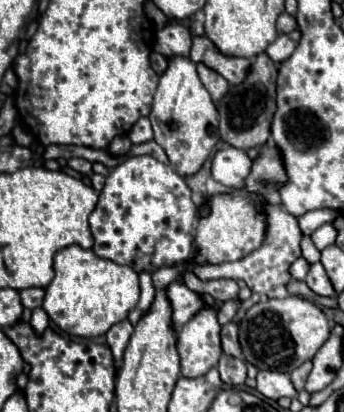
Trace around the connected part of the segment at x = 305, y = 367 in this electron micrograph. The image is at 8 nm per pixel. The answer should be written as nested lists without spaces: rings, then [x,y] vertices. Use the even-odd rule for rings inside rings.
[[[305,362],[305,364],[301,364],[299,368],[295,368],[289,376],[291,376],[291,382],[293,382],[293,386],[295,386],[295,390],[297,392],[301,392],[303,390],[303,386],[305,386],[305,380],[307,380],[307,376],[309,376],[309,372],[311,372],[311,362]]]

